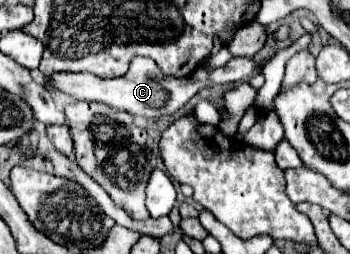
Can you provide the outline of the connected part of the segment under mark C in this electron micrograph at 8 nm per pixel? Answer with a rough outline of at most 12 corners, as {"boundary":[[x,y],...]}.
{"boundary":[[133,57],[121,79],[49,75],[57,107],[101,101],[137,117],[173,115],[205,87],[247,81],[237,57],[211,73],[161,73]]}

